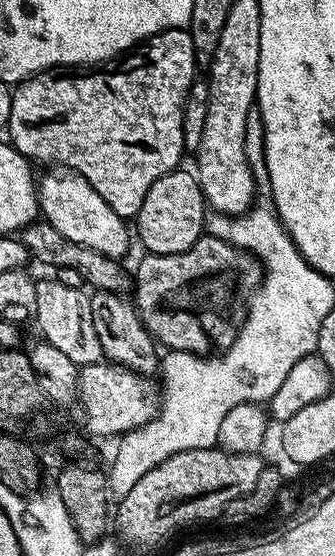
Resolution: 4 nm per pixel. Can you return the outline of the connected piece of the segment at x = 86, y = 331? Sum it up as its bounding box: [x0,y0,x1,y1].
[34,279,105,367]

